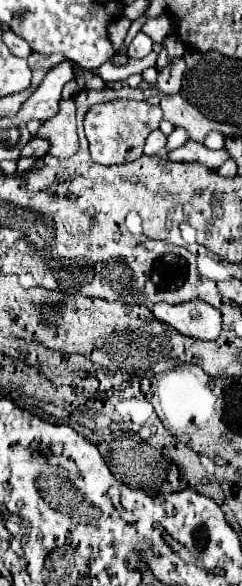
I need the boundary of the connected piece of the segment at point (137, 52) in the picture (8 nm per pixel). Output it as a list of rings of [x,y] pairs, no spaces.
[[[137,33],[135,35],[135,39],[131,41],[131,45],[129,45],[129,51],[127,51],[127,55],[131,57],[131,59],[143,59],[145,55],[149,55],[153,49],[153,41],[145,35],[145,33]]]

